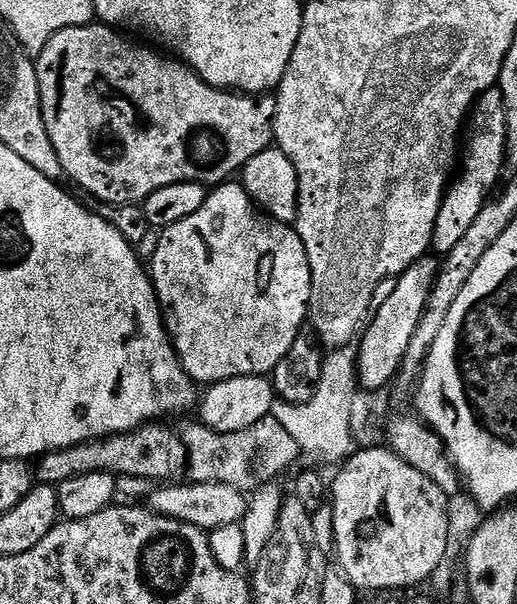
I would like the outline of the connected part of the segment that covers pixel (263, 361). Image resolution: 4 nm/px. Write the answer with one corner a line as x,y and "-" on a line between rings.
229,180
223,186
217,186
209,193
202,208
198,208
198,212
194,212
194,216
186,216
186,220
178,220
174,224
163,227
159,234
160,239
156,242
156,251
152,254
152,266
150,262
150,277
160,301
160,310
164,313
164,326
172,337
172,346
180,357
182,368
190,375
193,382
211,384
255,374
271,375
272,369
280,363
282,356
286,356
286,352
290,352
290,344
294,344
294,340
305,329
310,318
308,313
312,295
310,260
306,256
306,248
296,229
289,223
275,222
274,219
261,212
251,196
246,193
243,185
239,181

